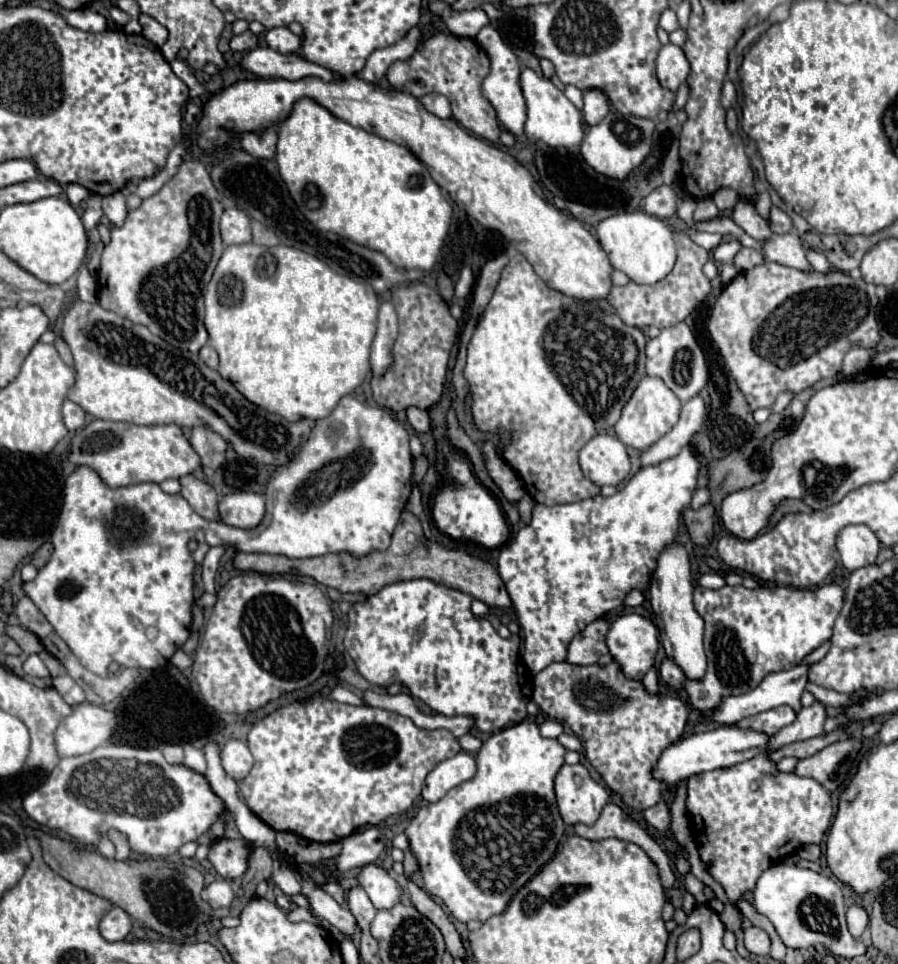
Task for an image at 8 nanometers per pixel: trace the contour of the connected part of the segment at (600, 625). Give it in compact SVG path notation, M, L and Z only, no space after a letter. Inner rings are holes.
M594 620L590 626L586 626L580 634L574 636L574 640L568 646L566 662L576 666L590 666L600 660L600 656L606 656L606 630L608 624L604 620Z

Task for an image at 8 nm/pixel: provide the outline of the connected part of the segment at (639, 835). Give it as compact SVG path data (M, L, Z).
M606 804L600 818L596 820L596 824L592 826L584 826L584 824L576 824L574 826L576 834L586 838L586 840L604 840L604 838L620 838L626 842L634 842L638 844L648 858L656 864L658 868L658 876L664 888L672 888L674 884L674 872L670 866L670 858L668 854L658 846L658 842L654 838L650 838L644 828L630 818L620 806L616 804Z

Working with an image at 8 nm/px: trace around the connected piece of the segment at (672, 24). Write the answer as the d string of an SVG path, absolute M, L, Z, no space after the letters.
M668 8L668 10L662 12L662 16L660 16L660 28L664 28L668 34L680 28L678 26L678 20L676 20L676 14L674 14L672 8Z

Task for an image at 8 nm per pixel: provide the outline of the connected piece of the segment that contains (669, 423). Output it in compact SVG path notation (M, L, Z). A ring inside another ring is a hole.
M644 376L642 382L636 386L630 402L624 406L622 418L618 420L614 430L626 446L632 446L642 452L642 450L650 448L652 444L656 444L664 434L668 434L672 430L672 426L678 422L680 406L682 406L682 402L678 398L674 398L674 394L670 394L670 390L666 390L666 384L660 378Z

